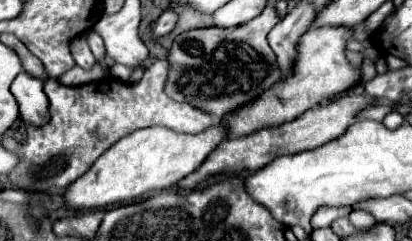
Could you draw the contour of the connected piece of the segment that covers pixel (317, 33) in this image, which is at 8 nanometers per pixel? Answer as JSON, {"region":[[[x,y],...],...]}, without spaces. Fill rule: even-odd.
{"region":[[[346,27],[310,29],[306,37],[298,41],[298,61],[294,61],[294,77],[290,77],[290,81],[280,79],[278,85],[262,93],[258,101],[250,101],[250,105],[242,105],[242,109],[238,109],[234,117],[226,117],[224,125],[228,129],[228,139],[244,137],[246,133],[254,133],[264,127],[276,127],[280,123],[292,121],[306,109],[322,103],[324,99],[330,99],[354,87],[354,81],[360,77],[360,71],[350,67],[344,57],[348,39],[352,39],[352,29]]]}

